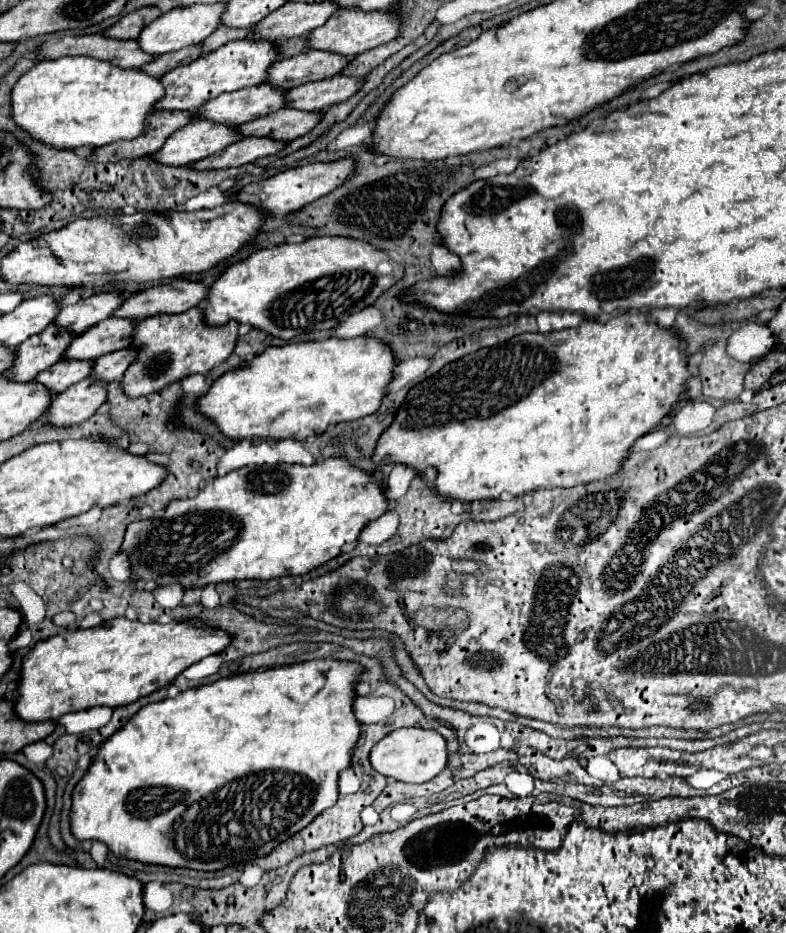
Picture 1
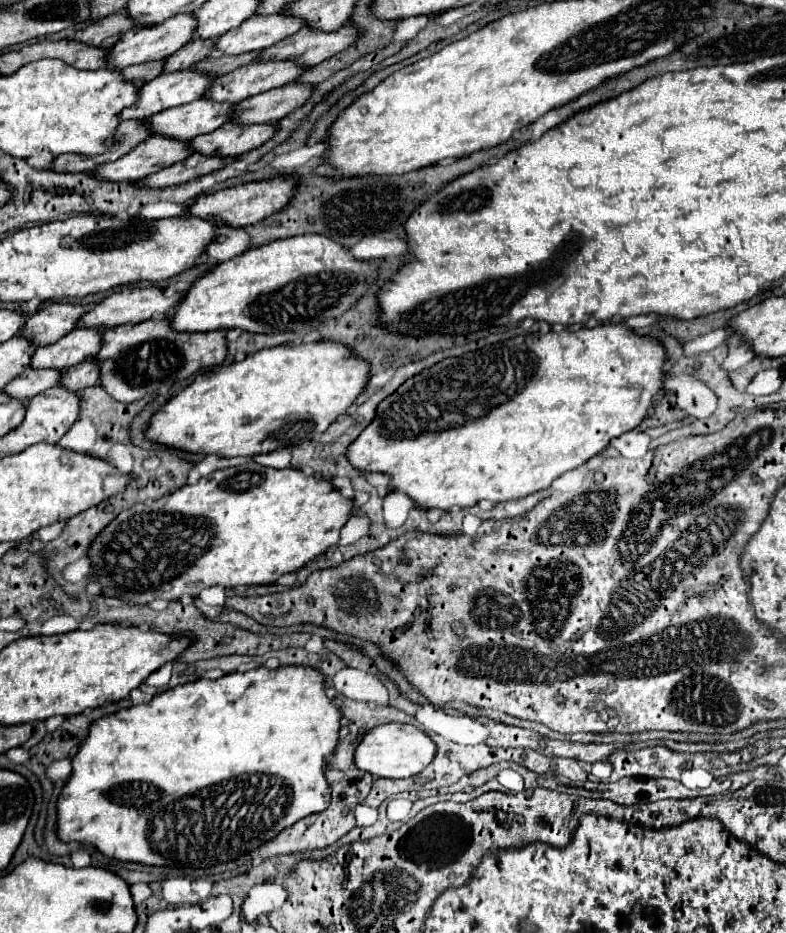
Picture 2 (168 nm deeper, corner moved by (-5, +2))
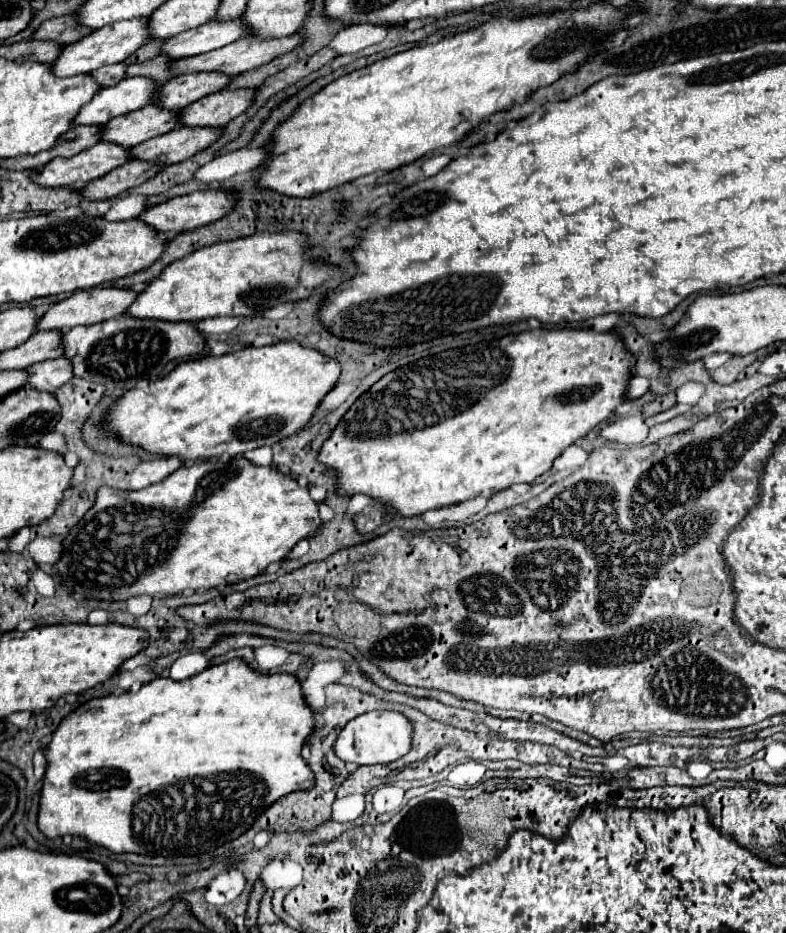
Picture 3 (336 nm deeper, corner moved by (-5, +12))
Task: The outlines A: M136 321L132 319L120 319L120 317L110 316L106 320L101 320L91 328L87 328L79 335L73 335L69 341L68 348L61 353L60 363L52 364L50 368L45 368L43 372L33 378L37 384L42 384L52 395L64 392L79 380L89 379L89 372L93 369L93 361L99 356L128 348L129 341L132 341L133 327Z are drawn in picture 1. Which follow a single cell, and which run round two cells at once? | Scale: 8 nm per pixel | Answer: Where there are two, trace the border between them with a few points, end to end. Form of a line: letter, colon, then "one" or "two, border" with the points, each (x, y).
A: two, border (61, 359), (85, 359), (92, 361)

